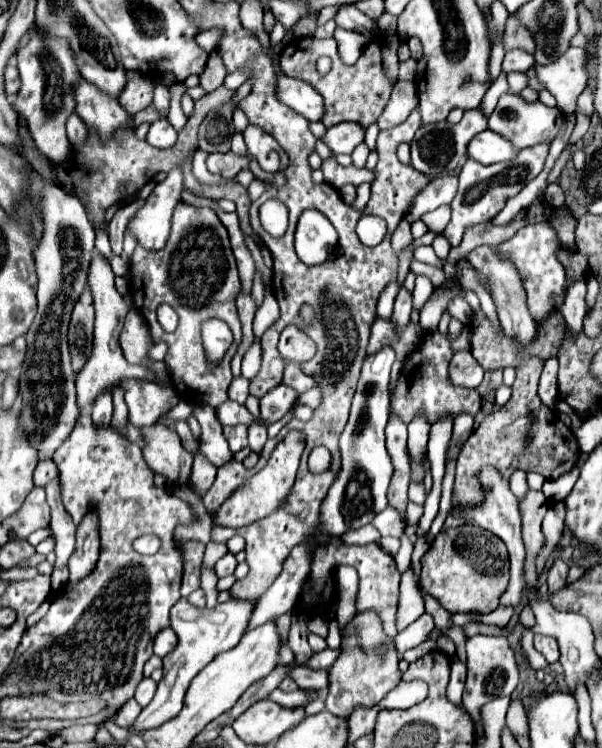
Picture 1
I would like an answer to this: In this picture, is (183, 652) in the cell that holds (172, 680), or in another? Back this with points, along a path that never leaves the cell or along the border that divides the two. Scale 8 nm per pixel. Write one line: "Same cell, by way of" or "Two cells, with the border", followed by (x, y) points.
Same cell, by way of (171, 679)

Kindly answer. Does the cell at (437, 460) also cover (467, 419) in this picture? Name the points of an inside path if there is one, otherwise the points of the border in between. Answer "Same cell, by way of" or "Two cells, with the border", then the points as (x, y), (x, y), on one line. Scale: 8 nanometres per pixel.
Two cells, with the border (450, 445), (453, 433), (454, 417)

